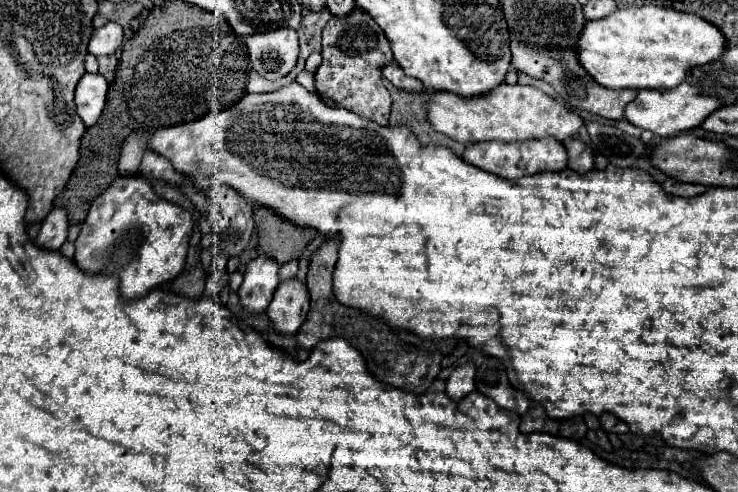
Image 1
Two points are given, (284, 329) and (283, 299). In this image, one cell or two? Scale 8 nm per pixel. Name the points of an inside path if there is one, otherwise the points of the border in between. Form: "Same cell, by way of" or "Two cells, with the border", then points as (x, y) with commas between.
Same cell, by way of (289, 324)

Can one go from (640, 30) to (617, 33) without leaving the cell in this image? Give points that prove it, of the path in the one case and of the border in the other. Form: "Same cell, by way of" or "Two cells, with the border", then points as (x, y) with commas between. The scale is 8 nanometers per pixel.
Same cell, by way of (628, 32)

